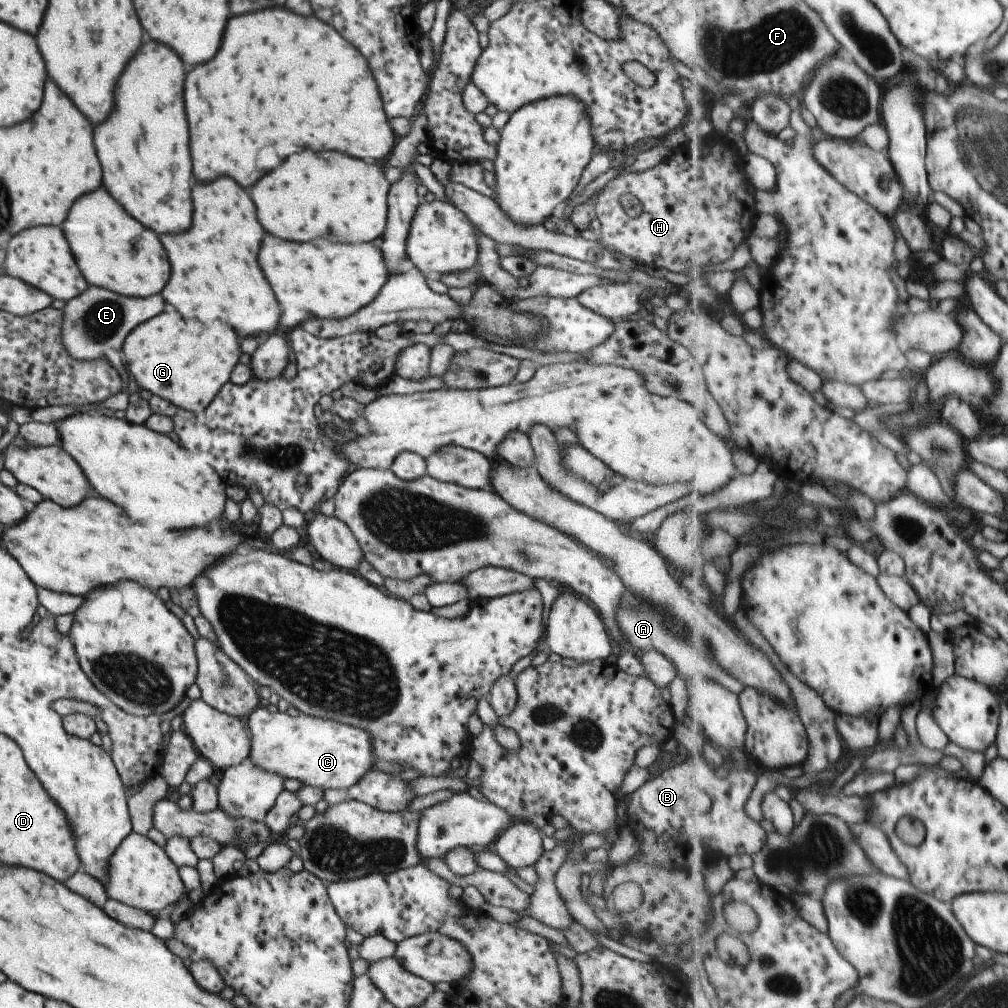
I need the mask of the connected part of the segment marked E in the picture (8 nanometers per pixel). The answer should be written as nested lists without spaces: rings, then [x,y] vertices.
[[[88,286],[81,294],[68,300],[62,310],[62,331],[61,337],[63,346],[67,352],[77,361],[88,361],[91,359],[107,359],[117,370],[118,373],[124,373],[122,369],[121,347],[125,337],[138,325],[147,319],[153,318],[163,310],[163,300],[161,296],[147,296],[147,298],[124,297],[123,295],[105,290],[101,287]]]

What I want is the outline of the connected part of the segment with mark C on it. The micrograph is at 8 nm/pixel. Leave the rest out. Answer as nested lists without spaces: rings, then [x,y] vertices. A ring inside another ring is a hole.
[[[263,708],[253,709],[244,722],[250,738],[247,761],[258,769],[278,774],[282,779],[297,780],[302,785],[343,790],[371,772],[369,763],[375,761],[370,751],[370,737],[363,729],[351,725],[303,713],[297,716],[279,711],[269,713]]]

